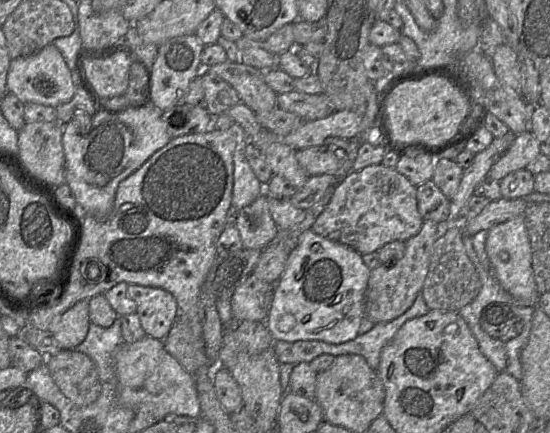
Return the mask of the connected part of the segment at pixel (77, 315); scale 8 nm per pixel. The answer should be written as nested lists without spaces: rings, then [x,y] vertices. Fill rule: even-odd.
[[[89,300],[74,304],[49,327],[49,333],[62,350],[75,349],[84,341],[90,325]]]

